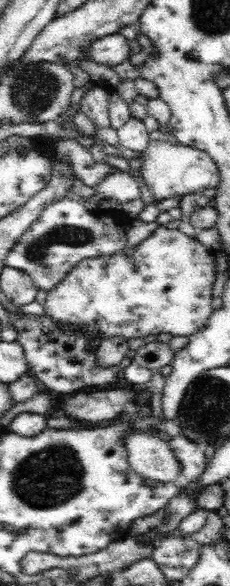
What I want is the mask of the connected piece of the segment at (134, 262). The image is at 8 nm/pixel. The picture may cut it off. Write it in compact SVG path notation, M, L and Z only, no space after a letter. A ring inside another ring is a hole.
M161 225L149 237L139 241L128 254L125 248L121 248L109 255L94 255L73 264L47 293L43 301L43 316L56 323L58 329L82 333L87 341L111 337L131 341L161 333L187 337L195 333L197 328L202 328L207 316L213 311L210 304L214 282L213 253L207 252L197 239L190 239L178 229L168 229Z

